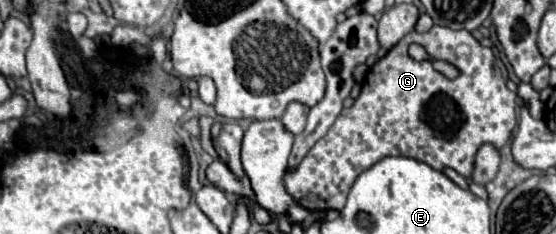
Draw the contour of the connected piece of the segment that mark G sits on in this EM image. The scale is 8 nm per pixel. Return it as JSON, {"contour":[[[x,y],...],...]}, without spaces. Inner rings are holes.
{"contour":[[[433,25],[427,33],[411,31],[371,67],[371,71],[365,77],[361,95],[357,97],[353,107],[341,111],[341,115],[327,131],[327,135],[313,145],[313,149],[301,159],[301,163],[293,171],[285,171],[283,175],[285,189],[299,205],[303,205],[309,211],[329,211],[329,209],[341,211],[345,207],[351,183],[357,179],[357,175],[367,167],[375,165],[379,159],[391,155],[403,155],[427,163],[437,171],[445,171],[447,167],[451,167],[459,175],[469,179],[473,171],[475,153],[481,145],[489,143],[501,149],[509,141],[511,131],[517,123],[515,103],[517,95],[507,89],[501,71],[495,67],[491,49],[479,45],[479,41],[469,31],[453,31],[441,25]],[[411,43],[425,47],[431,59],[441,59],[451,63],[453,67],[459,69],[459,75],[455,79],[447,79],[443,73],[433,69],[433,63],[429,59],[425,61],[411,59],[409,57]]]}

